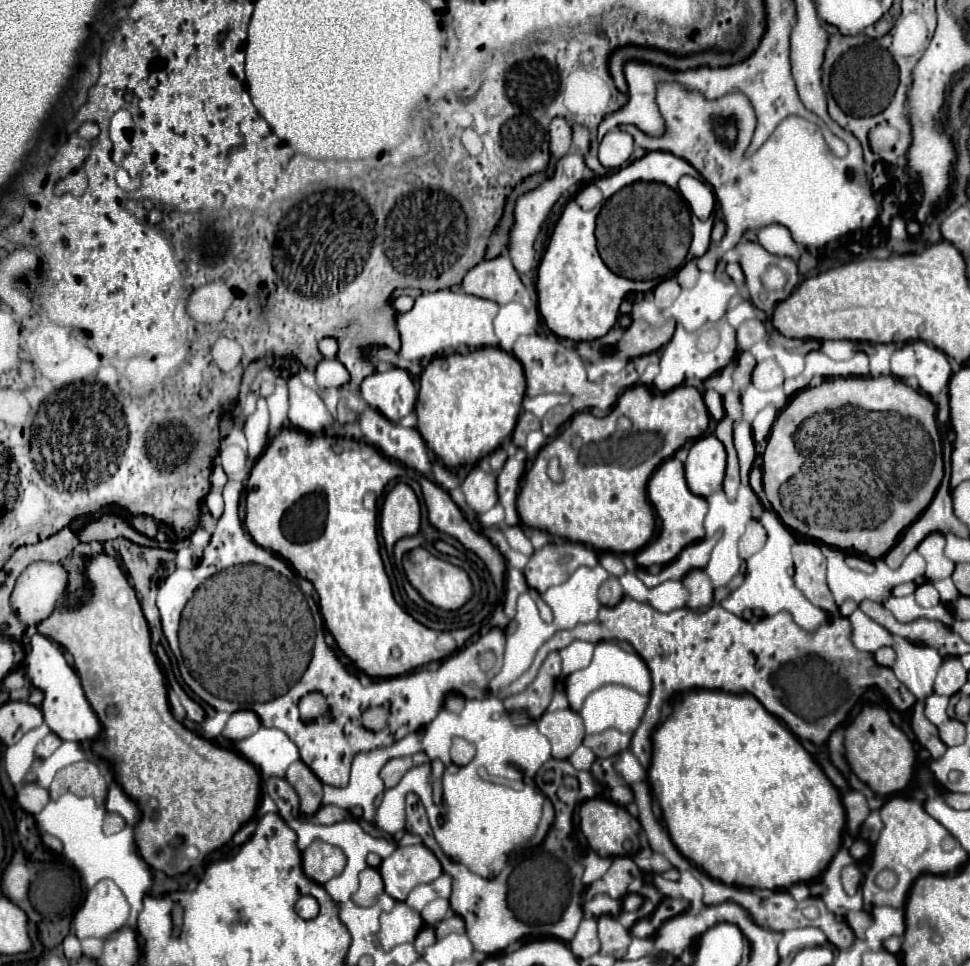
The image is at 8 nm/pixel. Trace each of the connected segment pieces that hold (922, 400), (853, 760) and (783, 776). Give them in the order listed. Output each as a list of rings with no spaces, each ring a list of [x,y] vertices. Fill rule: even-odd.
[[[893,375],[839,377],[821,381],[819,385],[807,387],[789,399],[771,427],[767,447],[761,457],[765,495],[779,519],[791,531],[837,549],[859,551],[869,555],[871,559],[879,559],[895,545],[899,533],[909,527],[931,503],[943,479],[941,439],[937,431],[937,403],[929,395],[921,395],[917,389],[905,385]],[[795,457],[801,457],[801,469],[797,473]],[[871,473],[879,475],[879,479],[885,479],[891,485],[879,483],[879,487],[871,487]]]
[[[863,705],[861,713],[853,719],[853,723],[845,727],[845,757],[851,765],[851,771],[861,781],[865,781],[877,795],[899,793],[911,783],[915,765],[913,743],[879,705]]]
[[[693,689],[677,697],[673,703],[671,715],[659,723],[659,727],[651,735],[653,741],[653,757],[647,771],[647,781],[653,787],[653,793],[659,801],[667,831],[675,847],[699,869],[703,869],[713,879],[735,885],[735,887],[757,887],[757,889],[787,889],[793,883],[807,883],[815,881],[829,865],[833,855],[839,849],[841,831],[845,825],[843,817],[843,803],[839,791],[821,771],[821,767],[813,761],[813,757],[803,749],[803,745],[793,737],[793,733],[775,717],[771,715],[753,695],[733,695],[725,691],[709,691],[709,689]]]

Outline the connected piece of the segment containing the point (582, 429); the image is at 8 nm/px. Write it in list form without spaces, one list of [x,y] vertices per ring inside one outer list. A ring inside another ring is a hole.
[[[647,385],[629,387],[617,399],[617,405],[613,407],[613,411],[607,417],[595,417],[589,411],[581,411],[581,413],[571,417],[571,421],[565,425],[563,433],[557,439],[549,439],[543,445],[543,449],[539,451],[531,469],[525,475],[525,483],[523,483],[519,497],[517,497],[519,517],[529,527],[545,529],[549,533],[561,535],[561,537],[575,541],[575,543],[585,543],[585,545],[599,549],[599,551],[635,553],[637,549],[645,547],[651,541],[653,531],[655,531],[653,507],[645,499],[647,497],[645,487],[647,487],[651,473],[655,471],[655,467],[659,467],[661,461],[673,457],[675,451],[681,449],[689,439],[701,437],[707,431],[707,427],[709,427],[709,413],[707,413],[707,407],[703,403],[701,393],[695,387],[681,385],[681,387],[675,387],[667,393],[653,393]],[[619,415],[627,415],[633,419],[633,429],[627,431],[627,437],[619,435],[615,429]],[[573,433],[581,435],[585,447],[597,449],[597,455],[589,453],[587,463],[583,463],[583,465],[579,463],[579,451],[571,449],[571,435]],[[553,457],[557,457],[559,465],[561,465],[561,473],[563,473],[561,483],[551,481],[551,477],[547,475],[547,465]]]

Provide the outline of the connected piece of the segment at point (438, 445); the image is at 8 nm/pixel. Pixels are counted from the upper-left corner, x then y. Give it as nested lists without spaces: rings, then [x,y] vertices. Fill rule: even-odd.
[[[481,347],[471,353],[453,353],[449,357],[435,357],[419,377],[419,397],[415,413],[419,417],[417,429],[427,447],[447,467],[473,463],[511,435],[521,399],[525,395],[523,365],[499,347]]]

